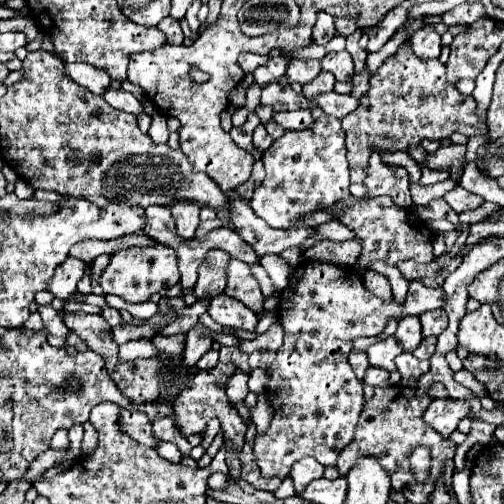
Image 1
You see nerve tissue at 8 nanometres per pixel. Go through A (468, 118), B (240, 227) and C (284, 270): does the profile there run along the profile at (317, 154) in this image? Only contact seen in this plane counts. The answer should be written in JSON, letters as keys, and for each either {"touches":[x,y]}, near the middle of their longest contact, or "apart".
{"A":{"touches":[346,151]},"B":{"touches":[267,222]},"C":"apart"}

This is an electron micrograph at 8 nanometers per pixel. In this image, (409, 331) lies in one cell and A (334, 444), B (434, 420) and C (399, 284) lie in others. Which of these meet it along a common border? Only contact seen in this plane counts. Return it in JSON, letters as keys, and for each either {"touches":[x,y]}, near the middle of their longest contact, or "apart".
{"A":{"touches":[408,315]},"B":"apart","C":"apart"}

